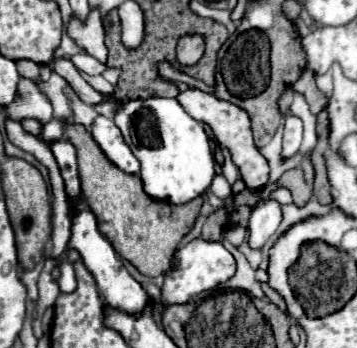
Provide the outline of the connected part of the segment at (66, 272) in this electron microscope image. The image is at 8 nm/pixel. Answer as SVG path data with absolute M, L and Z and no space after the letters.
M63 259L63 261L59 263L59 269L61 269L61 277L59 277L59 287L61 287L61 291L63 291L63 293L75 291L77 281L75 281L75 273L73 273L73 263L67 261L67 259Z

